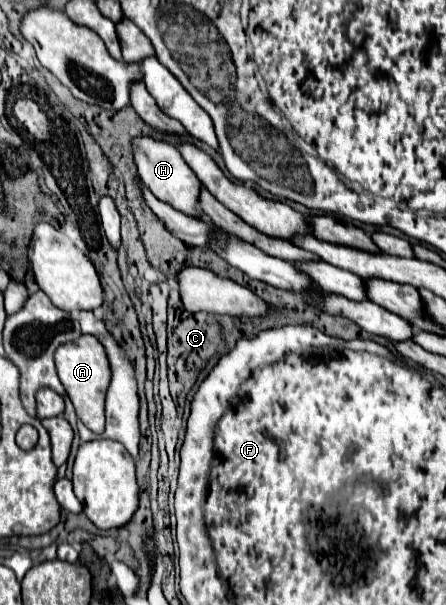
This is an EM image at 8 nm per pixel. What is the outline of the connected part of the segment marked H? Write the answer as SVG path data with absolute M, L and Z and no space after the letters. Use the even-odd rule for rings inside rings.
M148 136L136 138L134 140L134 160L136 160L136 166L138 166L138 176L142 178L146 188L158 200L170 204L172 208L176 208L178 212L182 212L186 216L192 216L192 218L202 216L202 210L198 206L198 196L200 196L200 190L202 190L202 182L196 178L192 168L184 162L182 154L174 146L170 146L168 142L152 140Z

